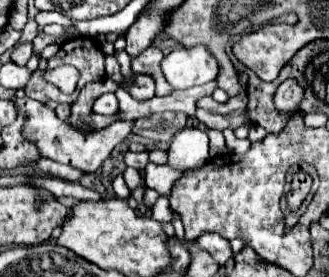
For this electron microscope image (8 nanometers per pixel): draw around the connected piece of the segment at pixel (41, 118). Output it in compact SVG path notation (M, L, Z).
M22 97L22 99L16 99L16 103L20 103L20 111L28 113L24 135L36 143L38 151L56 163L64 163L64 165L70 165L74 169L82 169L82 173L96 173L102 167L102 163L110 157L112 149L122 139L126 139L130 135L130 129L132 129L130 121L116 121L116 123L100 129L100 131L92 131L92 133L84 135L82 131L72 129L66 121L60 121L56 117L56 113L40 101L34 101L30 97Z

